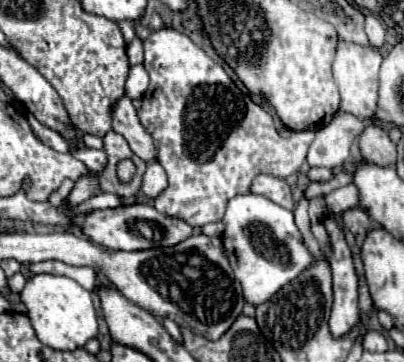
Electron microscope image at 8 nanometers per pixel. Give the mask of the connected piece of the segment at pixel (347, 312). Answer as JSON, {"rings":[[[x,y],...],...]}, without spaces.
{"rings":[[[326,216],[324,222],[328,238],[330,238],[330,254],[328,254],[328,262],[332,266],[332,286],[334,286],[334,306],[332,306],[332,316],[330,316],[330,332],[332,336],[340,338],[346,332],[350,332],[352,326],[356,326],[356,322],[360,320],[360,306],[358,306],[358,276],[356,276],[356,268],[354,268],[354,258],[352,258],[352,250],[346,242],[344,230],[338,226],[338,222],[332,216]]]}

